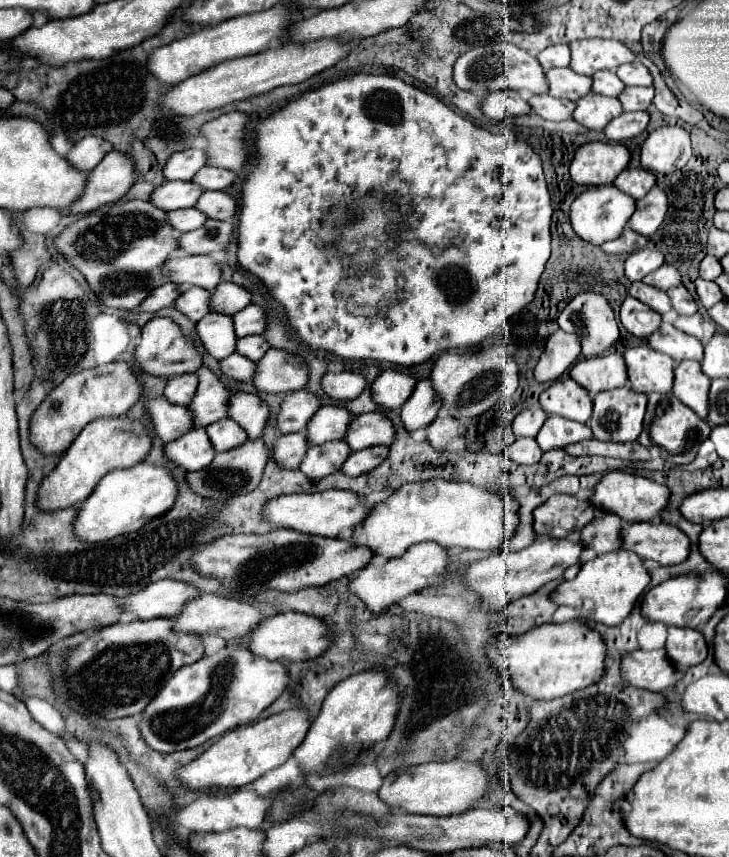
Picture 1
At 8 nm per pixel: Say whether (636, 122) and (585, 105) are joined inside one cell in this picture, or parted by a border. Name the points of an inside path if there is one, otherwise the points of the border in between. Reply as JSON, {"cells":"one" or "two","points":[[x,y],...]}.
{"cells":"two","points":[[604,131],[605,127],[613,119],[619,117],[619,115],[621,115],[621,113],[623,112]]}

